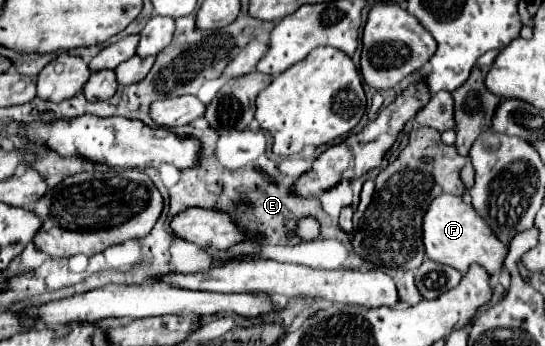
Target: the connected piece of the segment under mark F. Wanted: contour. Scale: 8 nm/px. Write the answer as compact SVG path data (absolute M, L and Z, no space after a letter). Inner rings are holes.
M439 195L429 205L429 211L423 217L423 245L429 259L445 263L461 273L465 273L471 263L477 263L485 267L489 275L495 275L503 269L503 261L509 253L509 245L501 243L501 239L489 231L489 225L477 215L475 207L463 203L463 199L455 195Z

